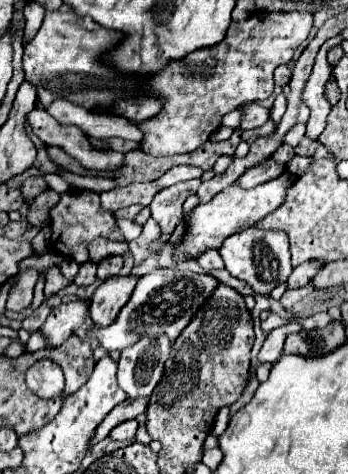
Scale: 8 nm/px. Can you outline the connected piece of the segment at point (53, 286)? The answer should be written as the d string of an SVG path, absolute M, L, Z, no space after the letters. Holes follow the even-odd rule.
M50 267L46 272L46 283L44 287L44 293L46 295L52 295L52 293L58 293L60 289L64 289L70 281L60 273L58 267ZM54 273L54 275L52 275Z

